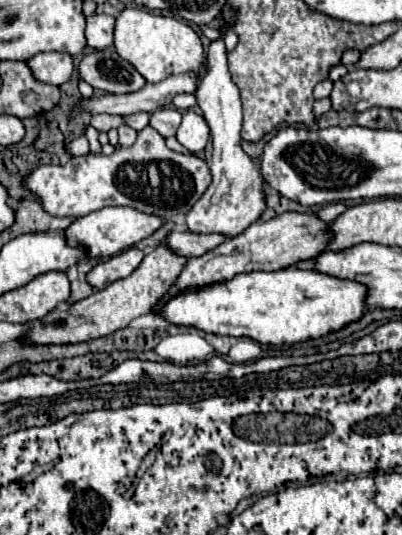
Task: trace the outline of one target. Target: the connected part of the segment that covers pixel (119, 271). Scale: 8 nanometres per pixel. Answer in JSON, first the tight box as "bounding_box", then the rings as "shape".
{"bounding_box":[87,248,143,290],"shape":[[[127,248],[107,260],[101,260],[89,274],[87,274],[87,282],[95,288],[101,290],[105,286],[109,286],[115,280],[127,278],[143,260],[143,250],[139,248]]]}

